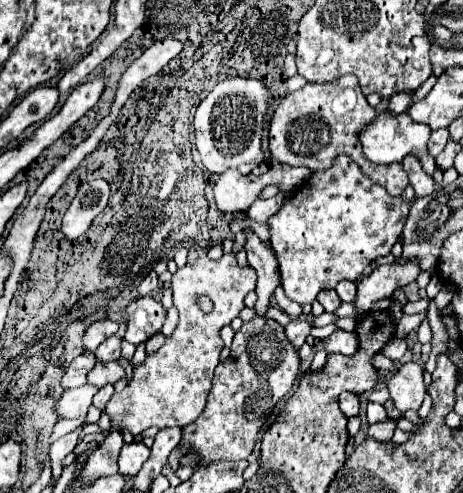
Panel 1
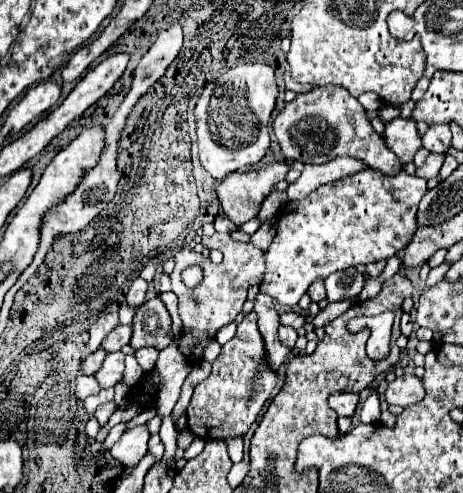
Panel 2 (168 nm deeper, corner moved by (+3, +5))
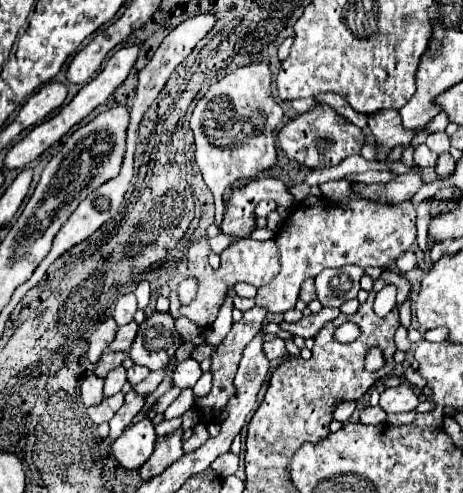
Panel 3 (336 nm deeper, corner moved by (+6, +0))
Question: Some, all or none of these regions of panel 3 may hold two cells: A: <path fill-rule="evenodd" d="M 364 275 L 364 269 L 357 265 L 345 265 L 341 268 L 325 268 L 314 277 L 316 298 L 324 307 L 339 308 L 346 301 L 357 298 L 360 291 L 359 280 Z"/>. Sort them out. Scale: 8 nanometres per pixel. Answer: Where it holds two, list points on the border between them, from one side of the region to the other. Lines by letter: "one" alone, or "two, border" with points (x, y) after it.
A: one

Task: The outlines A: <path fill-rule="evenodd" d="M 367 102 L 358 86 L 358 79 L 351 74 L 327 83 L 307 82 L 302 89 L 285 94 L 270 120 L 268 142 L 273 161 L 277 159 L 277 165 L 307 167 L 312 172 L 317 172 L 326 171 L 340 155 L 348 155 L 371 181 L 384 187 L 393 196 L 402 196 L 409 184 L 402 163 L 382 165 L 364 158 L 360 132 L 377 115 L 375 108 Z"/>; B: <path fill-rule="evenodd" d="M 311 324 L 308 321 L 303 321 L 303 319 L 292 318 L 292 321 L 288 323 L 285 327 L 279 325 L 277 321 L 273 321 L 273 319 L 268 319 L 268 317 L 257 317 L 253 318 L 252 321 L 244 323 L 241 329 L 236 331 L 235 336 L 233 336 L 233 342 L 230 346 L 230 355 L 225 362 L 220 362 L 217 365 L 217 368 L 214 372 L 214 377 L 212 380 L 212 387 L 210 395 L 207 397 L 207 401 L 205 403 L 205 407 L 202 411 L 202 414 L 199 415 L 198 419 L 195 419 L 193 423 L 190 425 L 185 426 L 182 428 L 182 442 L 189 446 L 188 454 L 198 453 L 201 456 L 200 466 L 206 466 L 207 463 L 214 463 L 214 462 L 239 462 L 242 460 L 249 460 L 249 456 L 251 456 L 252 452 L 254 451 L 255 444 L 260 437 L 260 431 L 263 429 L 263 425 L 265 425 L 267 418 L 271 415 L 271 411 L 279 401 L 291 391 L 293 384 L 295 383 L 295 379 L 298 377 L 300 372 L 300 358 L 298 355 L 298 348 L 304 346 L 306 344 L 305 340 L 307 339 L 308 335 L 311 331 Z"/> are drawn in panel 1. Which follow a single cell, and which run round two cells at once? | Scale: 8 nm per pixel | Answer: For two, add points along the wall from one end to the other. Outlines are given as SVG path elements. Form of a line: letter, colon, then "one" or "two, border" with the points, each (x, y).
A: one
B: two, border (284, 327), (285, 336), (297, 348)

